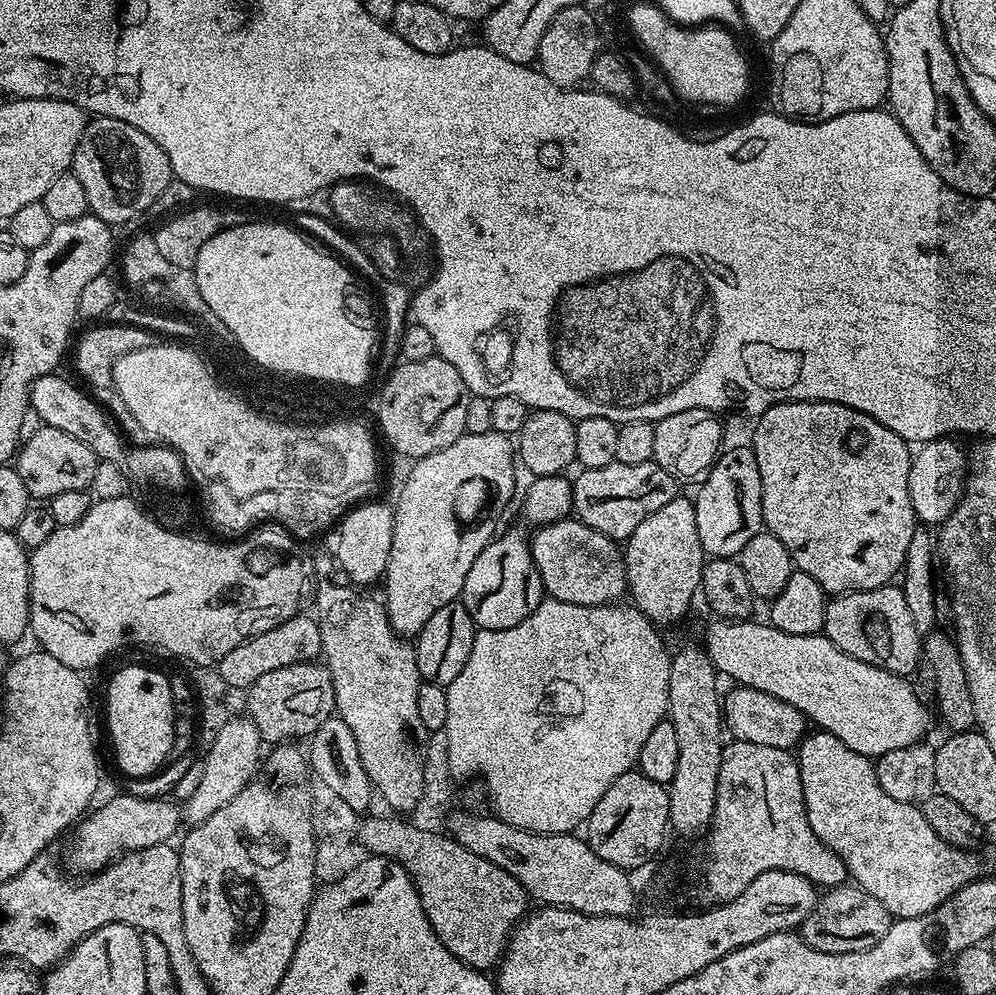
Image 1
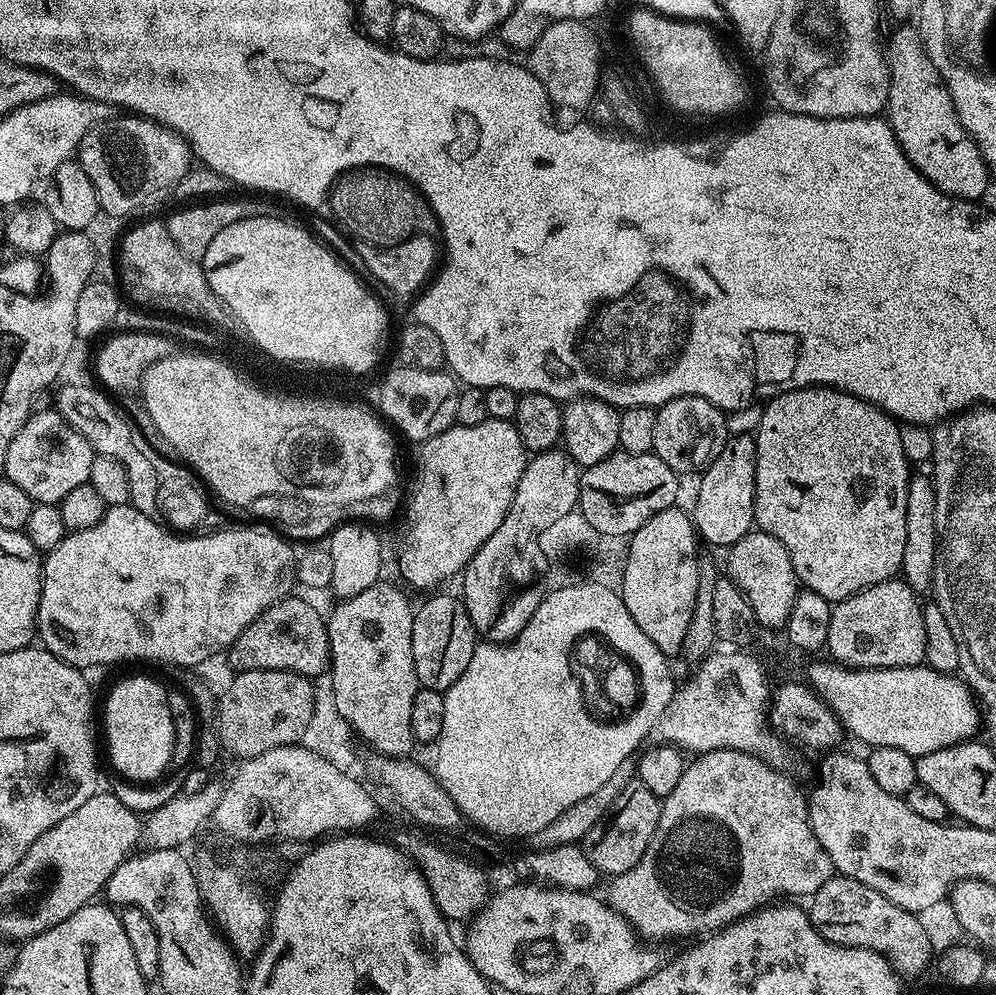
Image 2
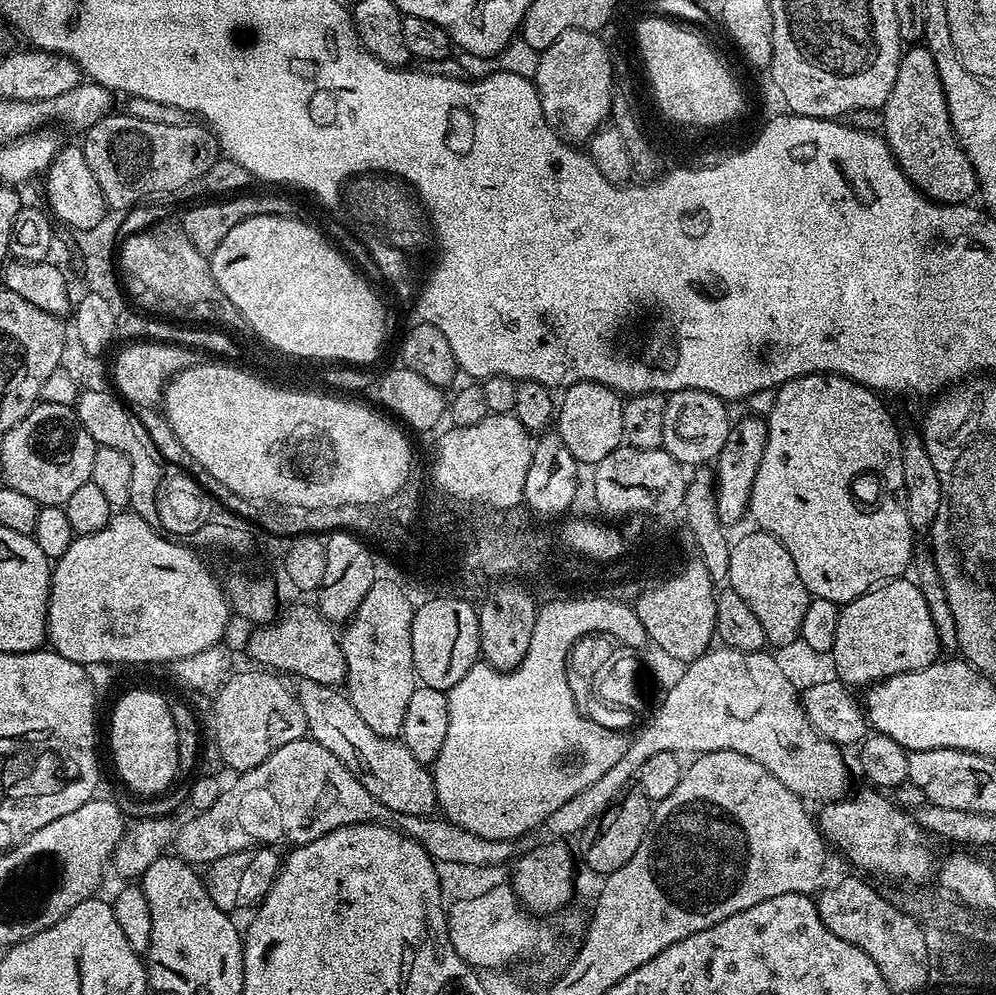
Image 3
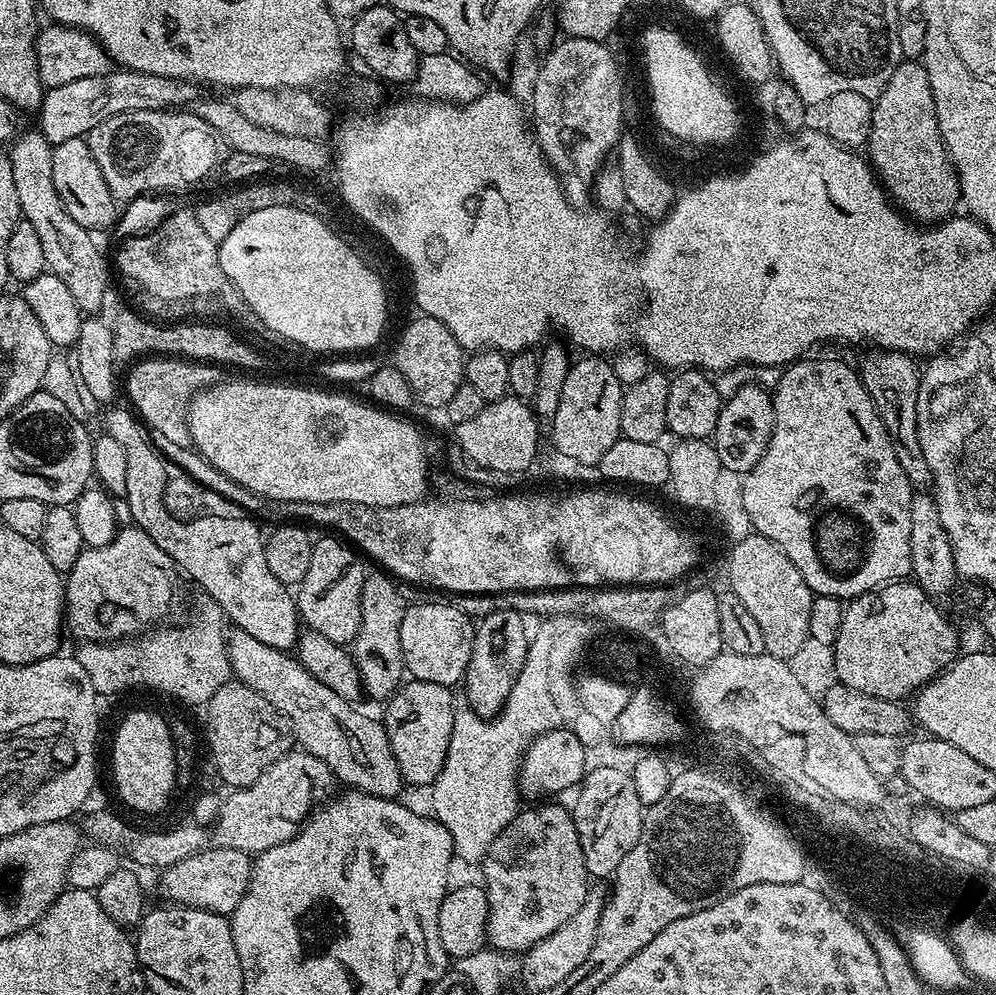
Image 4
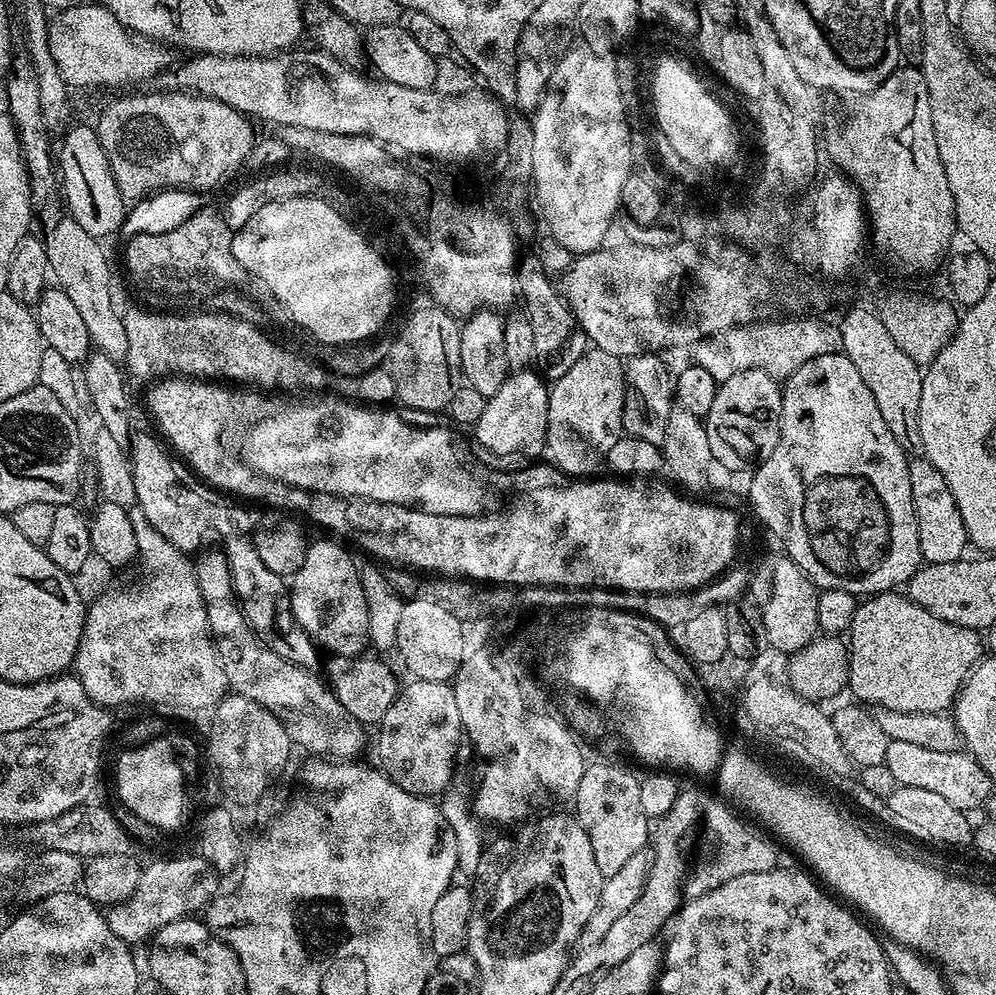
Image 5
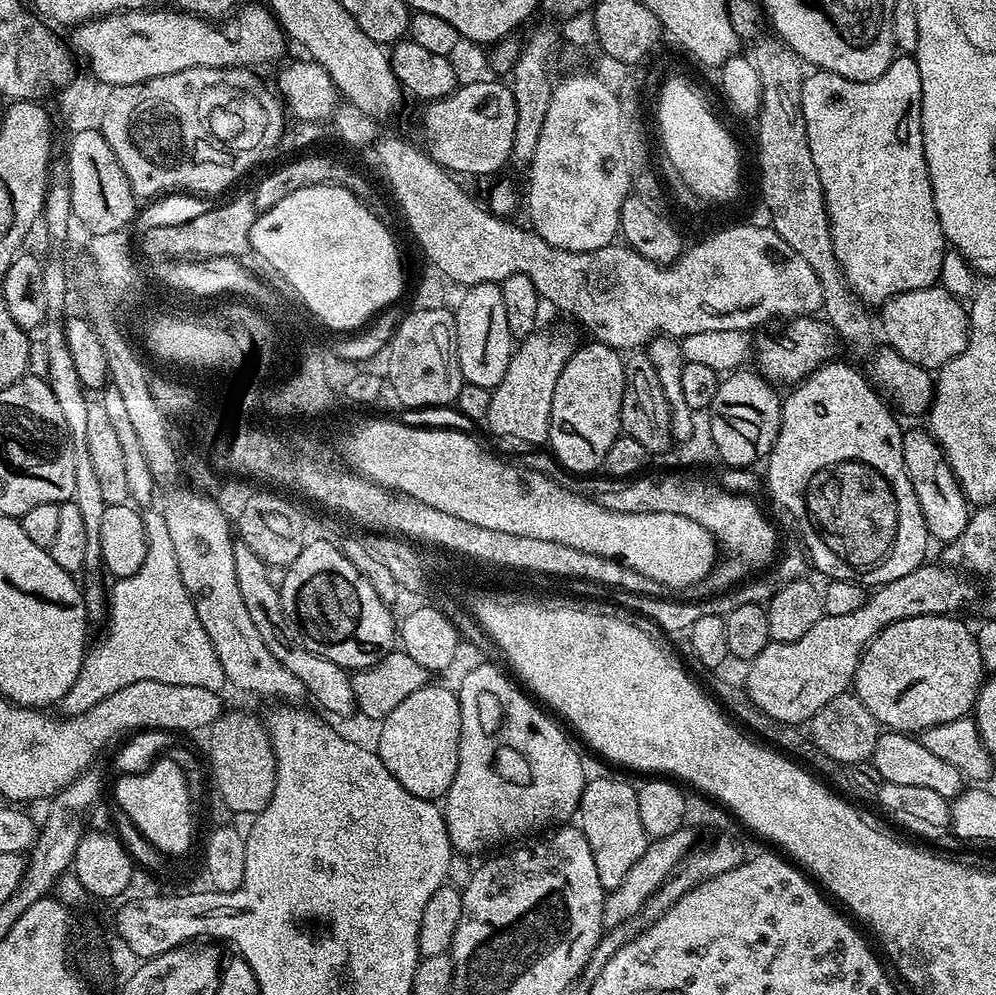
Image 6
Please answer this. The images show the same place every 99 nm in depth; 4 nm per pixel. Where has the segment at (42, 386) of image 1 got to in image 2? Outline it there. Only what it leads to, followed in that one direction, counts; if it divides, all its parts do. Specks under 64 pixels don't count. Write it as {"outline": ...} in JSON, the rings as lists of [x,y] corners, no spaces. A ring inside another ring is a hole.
{"outline":[[[63,384],[55,389],[55,411],[60,413],[71,428],[78,430],[78,434],[82,434],[86,442],[90,442],[93,453],[115,456],[122,462],[122,466],[126,466],[126,478],[130,478],[129,504],[140,513],[150,516],[156,493],[156,477],[153,476],[153,468],[148,464],[146,456],[139,450],[138,429],[128,421],[128,416],[122,409],[116,408],[112,401],[115,399],[107,391],[99,387],[91,388],[88,384]]]}

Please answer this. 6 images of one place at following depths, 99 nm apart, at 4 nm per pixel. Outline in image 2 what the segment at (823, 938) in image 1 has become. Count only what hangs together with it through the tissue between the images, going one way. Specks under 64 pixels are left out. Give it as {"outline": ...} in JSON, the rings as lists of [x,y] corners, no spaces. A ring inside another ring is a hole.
{"outline":[[[833,874],[823,886],[818,886],[809,904],[812,905],[806,908],[808,921],[831,944],[882,952],[894,961],[904,978],[918,975],[928,963],[933,963],[932,940],[920,921],[923,919],[917,913],[902,910],[902,906],[894,906],[890,898],[882,898],[878,890],[862,886],[854,878]]]}

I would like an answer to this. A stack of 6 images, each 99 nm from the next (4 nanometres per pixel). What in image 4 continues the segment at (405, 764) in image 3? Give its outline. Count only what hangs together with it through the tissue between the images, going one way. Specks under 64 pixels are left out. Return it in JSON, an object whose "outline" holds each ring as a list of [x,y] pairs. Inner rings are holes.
{"outline":[[[239,630],[227,633],[227,648],[231,675],[252,690],[258,690],[270,706],[286,714],[295,743],[303,751],[314,754],[314,758],[322,758],[341,785],[387,800],[401,795],[400,788],[405,787],[405,782],[379,719],[371,720],[356,709],[353,701],[338,698],[334,690],[322,686],[295,655],[266,646],[266,642],[258,642],[258,638],[250,638],[250,634]]]}

